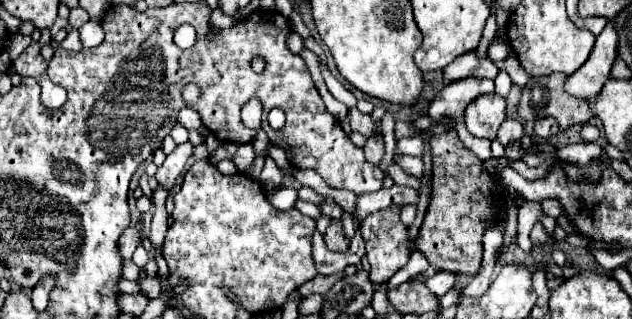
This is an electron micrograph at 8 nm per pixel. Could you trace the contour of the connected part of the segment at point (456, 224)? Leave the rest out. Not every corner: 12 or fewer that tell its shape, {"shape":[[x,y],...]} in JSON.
{"shape":[[454,130],[432,136],[432,200],[414,240],[476,276],[502,190]]}

